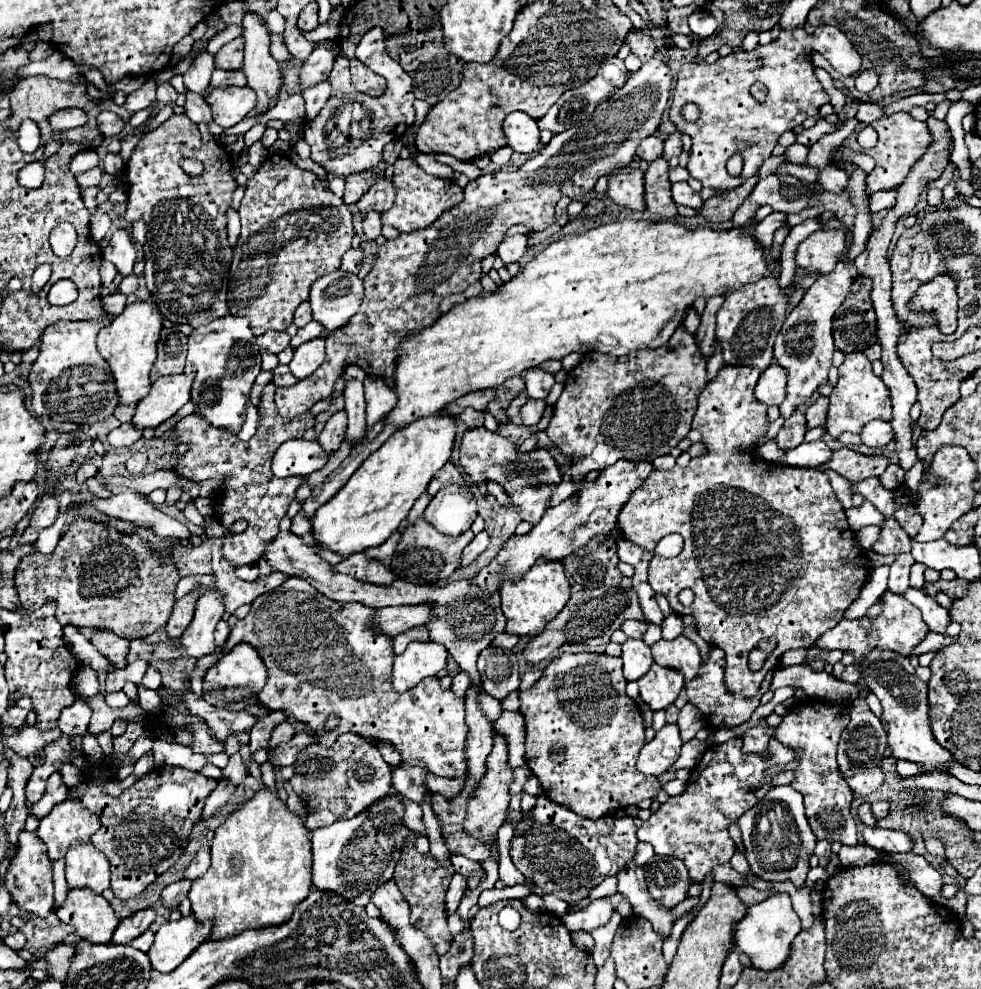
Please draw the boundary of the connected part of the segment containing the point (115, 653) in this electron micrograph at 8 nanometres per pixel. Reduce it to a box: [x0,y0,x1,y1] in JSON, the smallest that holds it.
[90,631,130,669]

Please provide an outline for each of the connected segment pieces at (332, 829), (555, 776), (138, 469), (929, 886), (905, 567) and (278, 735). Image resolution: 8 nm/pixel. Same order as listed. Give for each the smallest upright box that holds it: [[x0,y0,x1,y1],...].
[[312,795,408,907],[520,653,660,819],[126,453,146,475],[888,853,948,905],[888,553,914,595],[270,721,296,745]]

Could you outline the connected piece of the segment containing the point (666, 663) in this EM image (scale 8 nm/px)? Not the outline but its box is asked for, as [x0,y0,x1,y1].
[652,635,702,681]

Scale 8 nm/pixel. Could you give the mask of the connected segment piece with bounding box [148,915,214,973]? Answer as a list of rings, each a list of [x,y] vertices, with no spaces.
[[[194,915],[164,923],[158,929],[156,941],[148,951],[152,967],[162,973],[174,971],[200,943],[208,941],[212,925],[212,919],[202,923]]]

